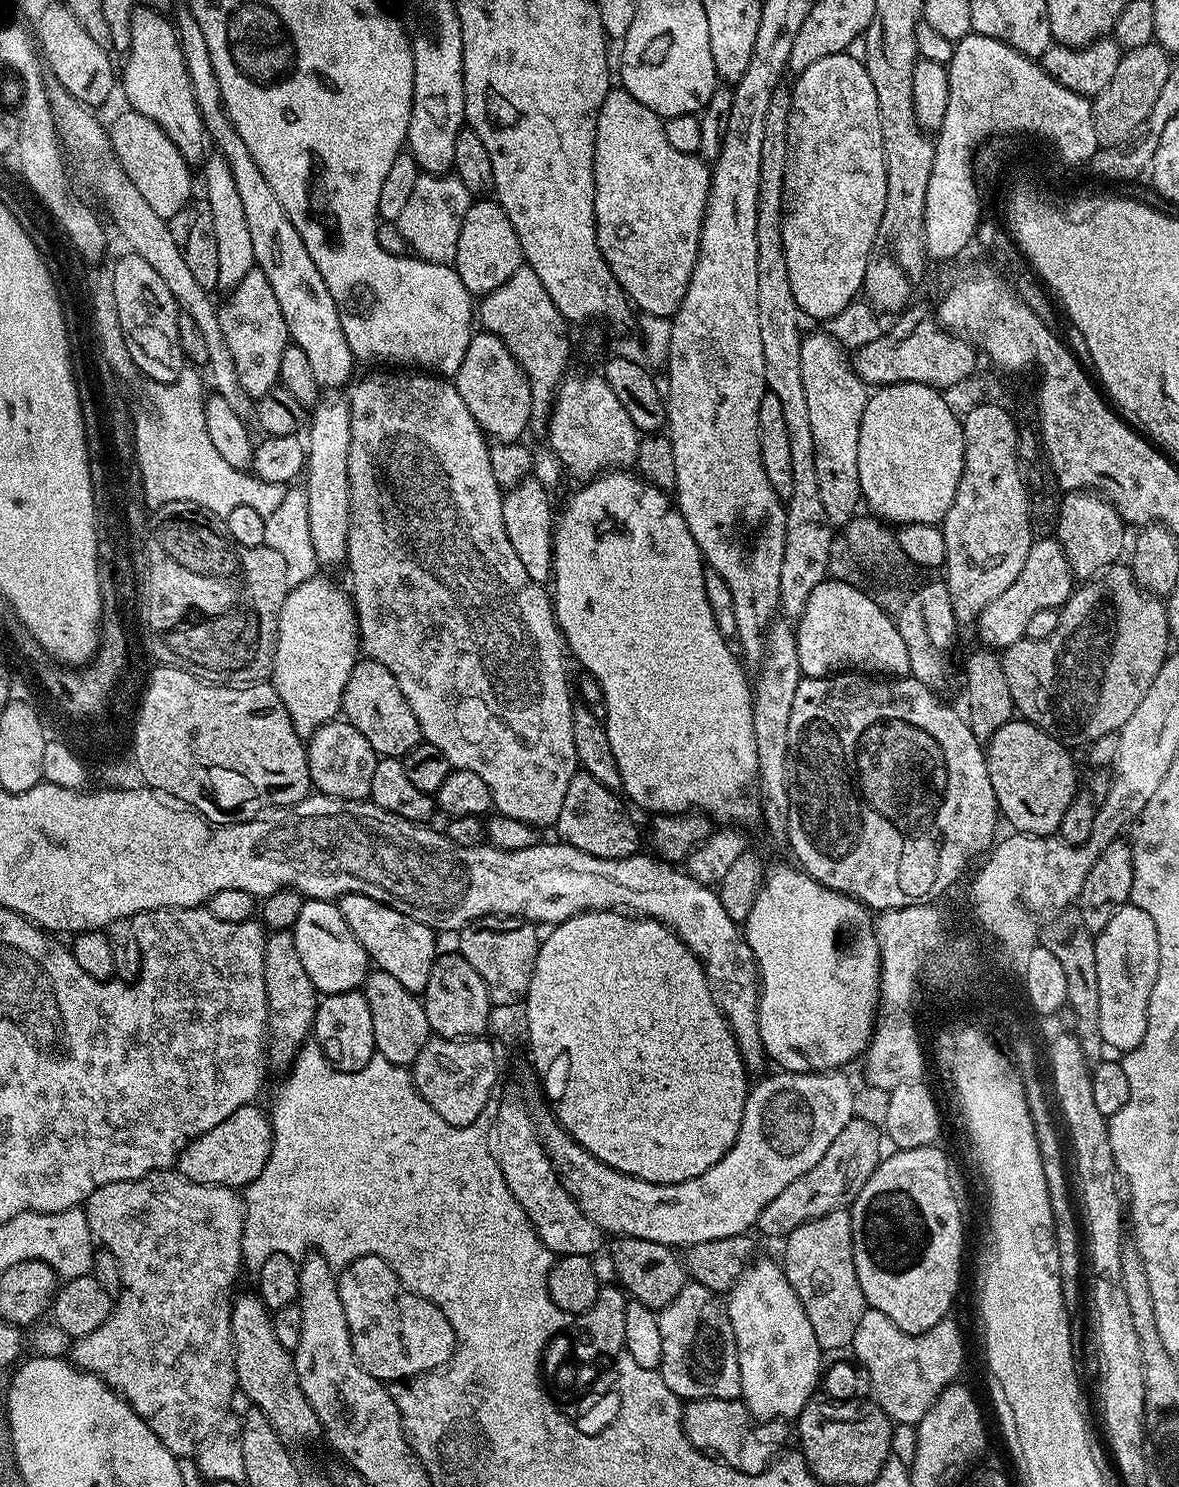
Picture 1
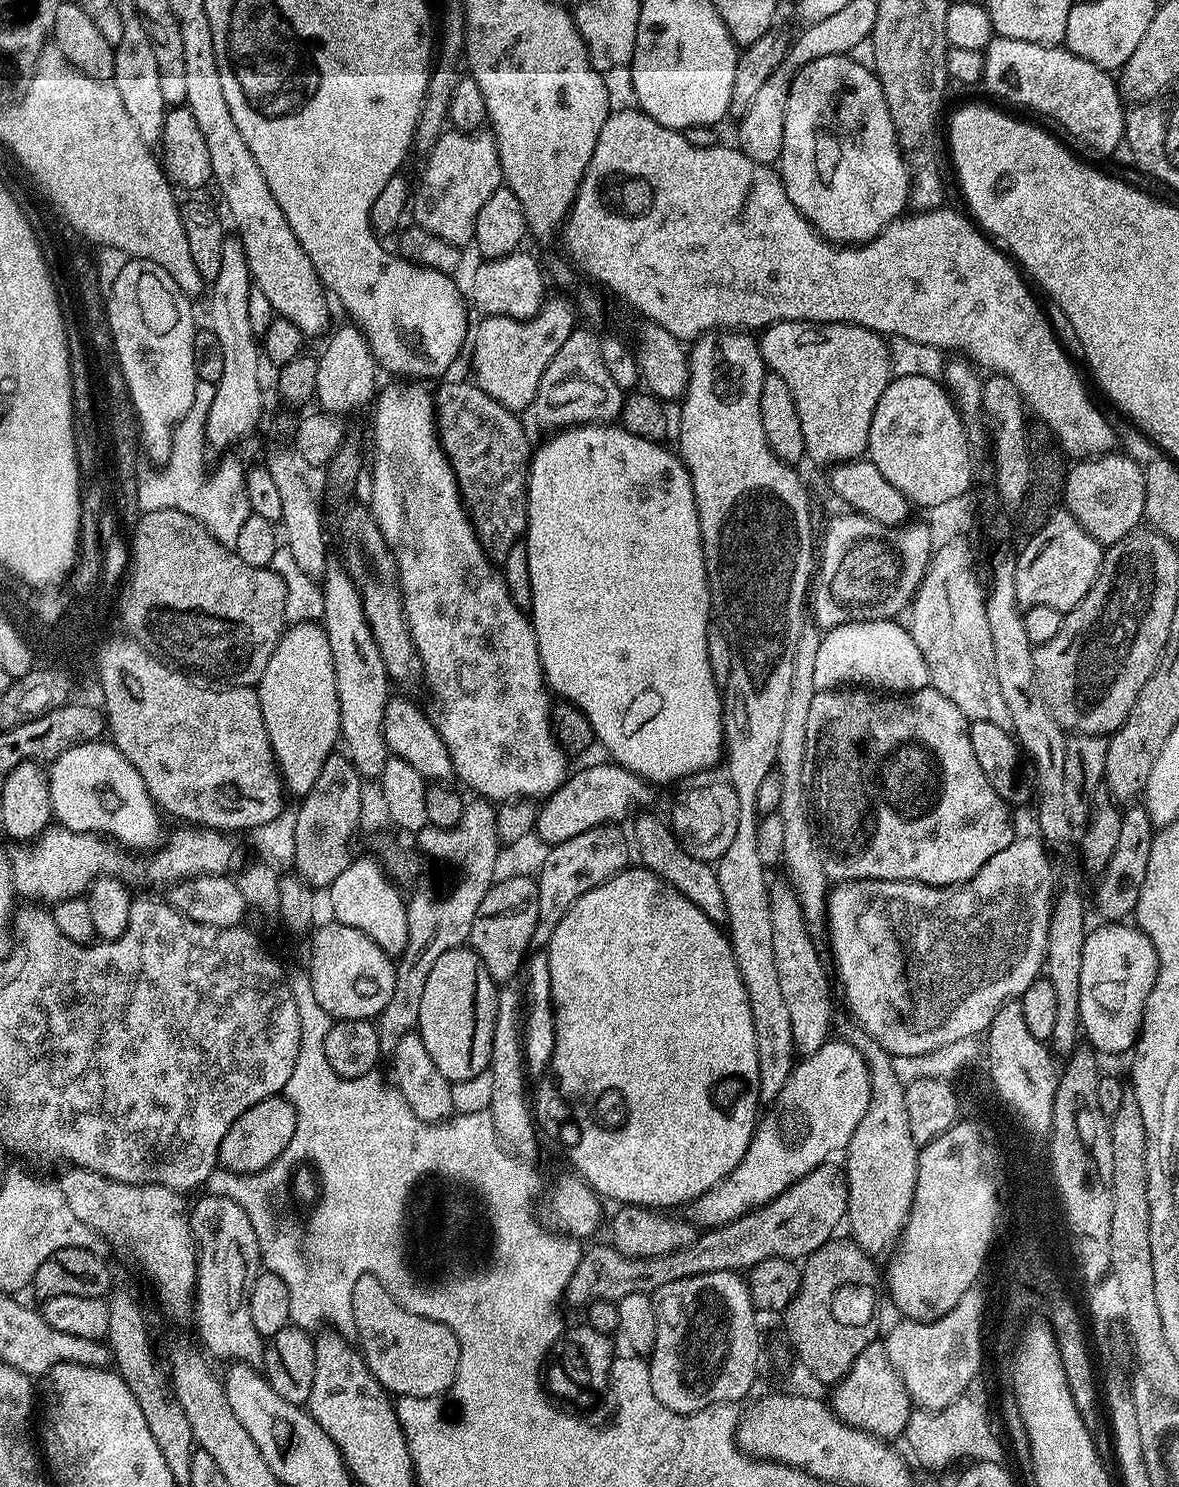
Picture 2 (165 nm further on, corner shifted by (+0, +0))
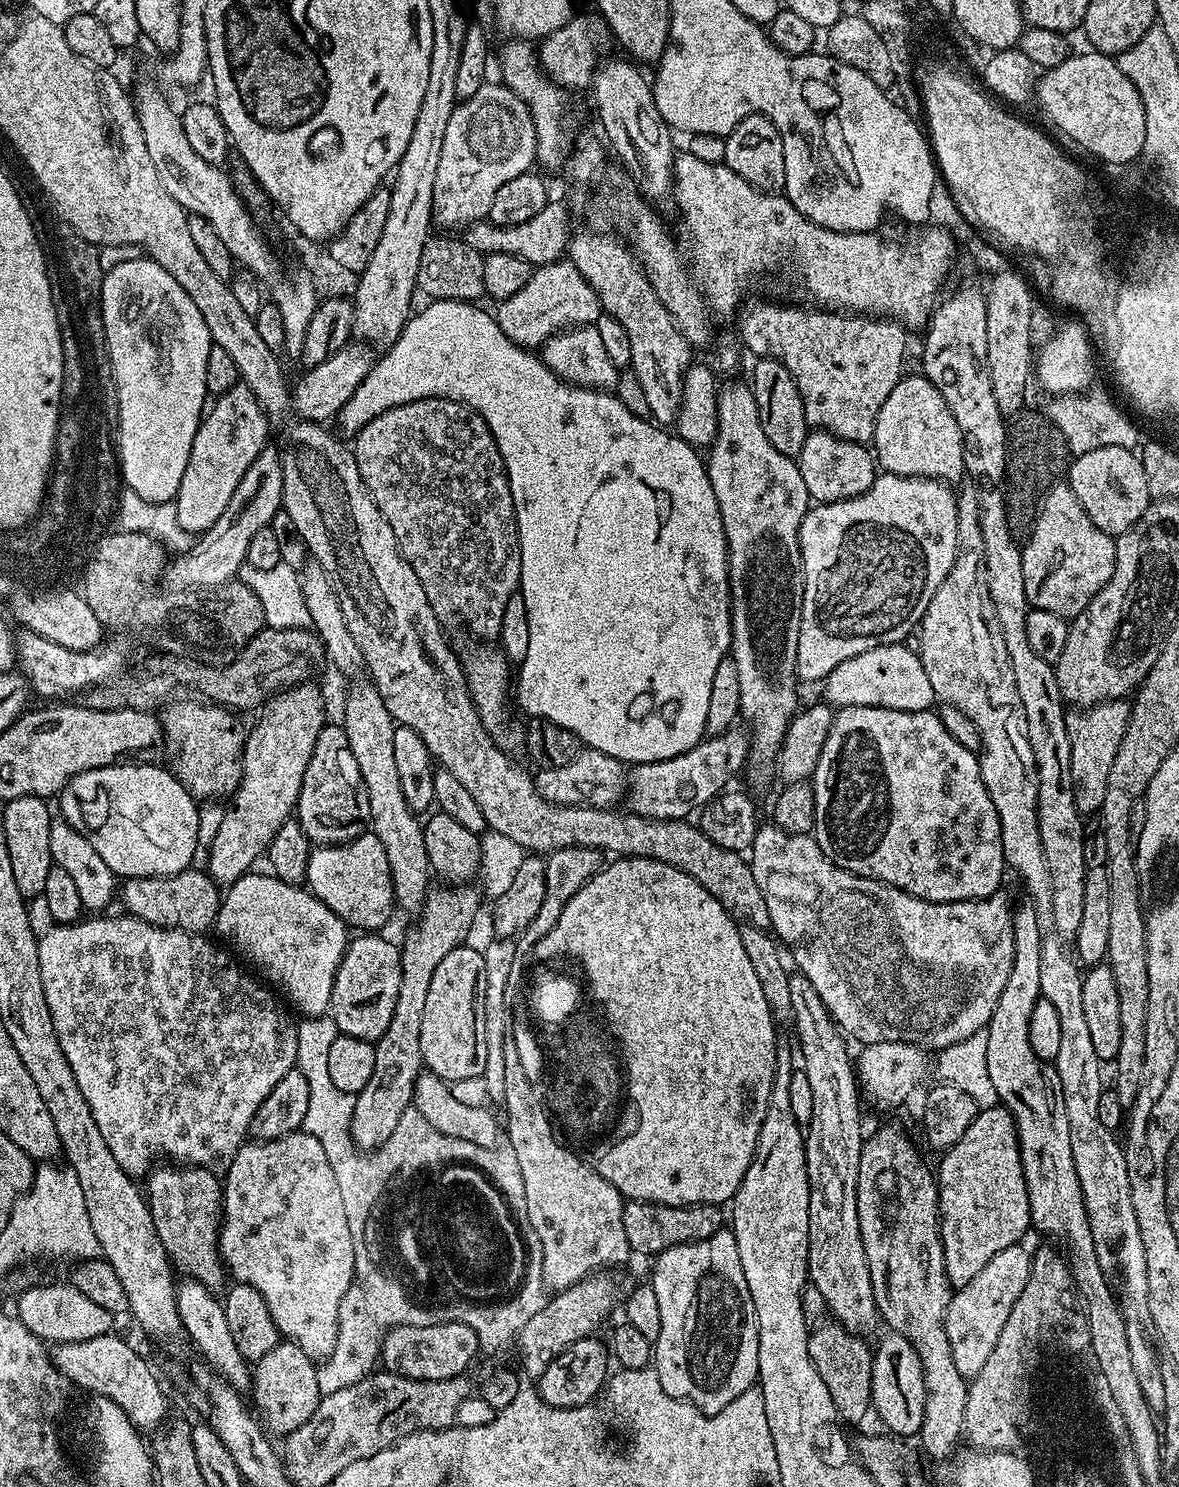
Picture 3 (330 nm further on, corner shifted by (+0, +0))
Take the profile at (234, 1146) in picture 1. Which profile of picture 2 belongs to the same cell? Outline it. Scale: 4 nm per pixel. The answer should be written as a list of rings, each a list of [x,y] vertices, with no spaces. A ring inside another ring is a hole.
[[[283,1095],[271,1096],[262,1102],[258,1102],[254,1106],[250,1106],[250,1110],[246,1110],[239,1116],[230,1126],[230,1130],[226,1130],[226,1138],[222,1138],[222,1146],[220,1147],[219,1167],[228,1168],[232,1172],[261,1172],[263,1168],[268,1168],[283,1154],[286,1146],[290,1146],[290,1138],[294,1138],[294,1130],[296,1129],[296,1111],[294,1106]]]

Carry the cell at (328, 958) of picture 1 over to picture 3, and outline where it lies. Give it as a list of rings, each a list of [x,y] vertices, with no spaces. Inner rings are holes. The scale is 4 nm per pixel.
[[[380,934],[357,936],[360,937],[355,937],[344,951],[336,971],[330,1015],[337,1033],[375,1042],[386,1034],[386,1026],[394,1018],[394,1002],[398,1002],[398,982],[402,978],[400,950]]]

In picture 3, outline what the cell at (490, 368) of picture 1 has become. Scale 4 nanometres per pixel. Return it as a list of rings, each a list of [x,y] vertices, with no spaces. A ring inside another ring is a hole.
[[[561,258],[552,264],[539,265],[516,294],[499,301],[495,307],[497,307],[494,308],[496,321],[498,326],[502,326],[506,338],[529,350],[539,349],[557,330],[567,330],[573,326],[595,325],[598,317],[602,315],[598,294],[594,294],[590,282],[586,282],[586,278],[578,274],[578,266],[574,266],[567,258]]]

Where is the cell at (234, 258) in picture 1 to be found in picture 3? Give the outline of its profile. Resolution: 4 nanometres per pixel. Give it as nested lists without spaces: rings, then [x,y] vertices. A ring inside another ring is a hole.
[[[243,382],[215,397],[214,403],[213,408],[211,405],[203,413],[200,428],[194,434],[190,458],[174,501],[176,520],[184,528],[211,528],[220,515],[227,512],[238,482],[242,482],[254,458],[258,458],[258,454],[269,443],[270,418],[264,413],[258,398]]]

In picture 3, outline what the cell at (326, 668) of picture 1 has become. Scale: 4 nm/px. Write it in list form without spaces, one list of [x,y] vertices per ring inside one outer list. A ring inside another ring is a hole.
[[[315,683],[296,684],[268,697],[259,709],[260,721],[247,733],[244,742],[244,773],[231,797],[232,805],[228,813],[220,820],[216,833],[212,836],[212,849],[208,852],[206,871],[217,885],[233,884],[237,878],[245,875],[253,867],[256,859],[265,855],[268,845],[275,838],[277,830],[293,815],[298,794],[302,790],[302,782],[306,774],[306,766],[310,766],[310,758],[314,754],[314,742],[318,742],[318,734],[324,729],[324,700],[315,688]]]

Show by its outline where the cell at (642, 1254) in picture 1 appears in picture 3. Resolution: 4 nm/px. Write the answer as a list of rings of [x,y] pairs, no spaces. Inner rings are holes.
[[[628,1200],[622,1210],[626,1238],[633,1253],[652,1252],[659,1254],[679,1244],[693,1244],[721,1231],[726,1216],[719,1204],[651,1204],[645,1200]]]

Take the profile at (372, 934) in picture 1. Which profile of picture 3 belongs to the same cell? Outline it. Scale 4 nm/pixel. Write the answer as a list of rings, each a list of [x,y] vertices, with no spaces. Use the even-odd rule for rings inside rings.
[[[370,830],[347,844],[313,847],[309,854],[306,884],[312,895],[352,930],[380,930],[396,908],[390,862],[386,862],[382,842]]]

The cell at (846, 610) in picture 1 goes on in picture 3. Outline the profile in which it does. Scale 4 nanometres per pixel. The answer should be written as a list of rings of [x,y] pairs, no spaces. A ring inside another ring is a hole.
[[[907,643],[880,644],[876,648],[866,650],[838,666],[823,681],[823,699],[839,710],[850,706],[874,706],[875,708],[893,708],[894,710],[910,710],[911,712],[927,712],[937,703],[934,686],[930,686],[930,677],[922,666],[919,655],[908,649]]]

